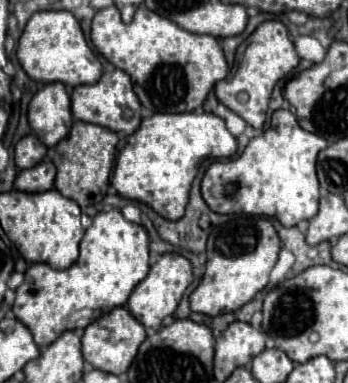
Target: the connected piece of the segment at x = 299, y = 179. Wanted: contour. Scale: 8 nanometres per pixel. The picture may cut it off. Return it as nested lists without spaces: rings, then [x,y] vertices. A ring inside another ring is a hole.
[[[277,110],[271,116],[271,126],[251,138],[245,152],[227,162],[213,162],[201,180],[201,196],[217,214],[253,214],[279,220],[281,226],[295,226],[299,220],[309,220],[319,210],[319,182],[315,160],[319,150],[327,146],[325,138],[301,130],[295,114]]]

